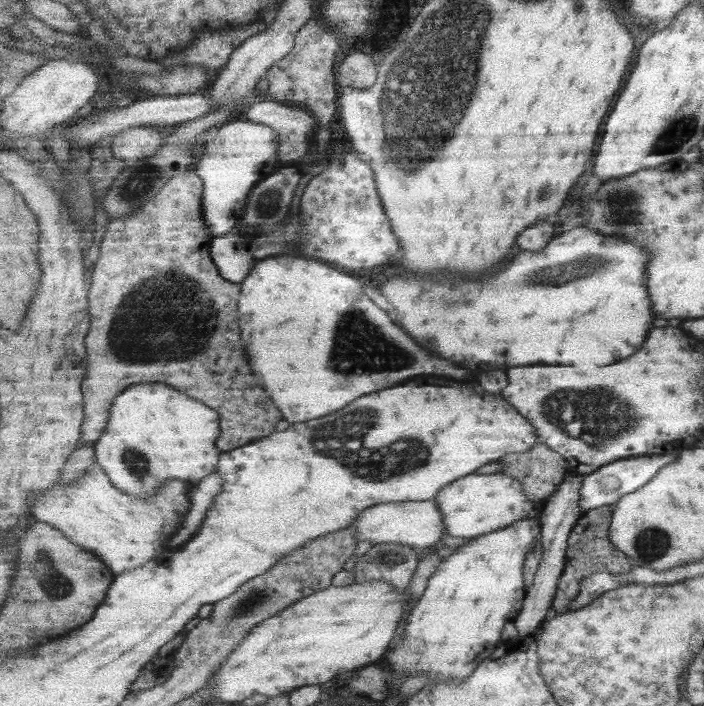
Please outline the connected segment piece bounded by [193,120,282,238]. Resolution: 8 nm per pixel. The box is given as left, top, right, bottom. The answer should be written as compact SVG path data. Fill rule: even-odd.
M246 120L225 124L207 137L203 154L193 170L204 182L203 208L214 238L227 235L240 225L253 186L279 168L279 144L282 139L273 128Z

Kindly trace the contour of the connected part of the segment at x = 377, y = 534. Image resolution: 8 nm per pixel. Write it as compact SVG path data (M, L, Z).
M405 501L381 503L363 511L355 522L356 537L359 541L367 540L373 545L401 543L416 550L428 551L439 545L447 534L443 513L437 501Z

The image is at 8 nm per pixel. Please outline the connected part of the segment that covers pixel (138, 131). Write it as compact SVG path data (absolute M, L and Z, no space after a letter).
M159 126L129 128L114 136L111 153L125 162L139 162L142 158L159 154L166 138L167 130Z

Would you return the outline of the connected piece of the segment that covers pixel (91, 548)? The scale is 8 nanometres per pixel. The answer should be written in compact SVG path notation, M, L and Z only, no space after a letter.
M95 463L93 468L89 468L85 476L78 478L71 486L59 486L51 490L41 490L33 492L36 494L32 498L31 512L37 521L49 523L55 528L62 530L65 536L84 550L96 554L116 575L123 574L130 570L137 570L144 564L157 559L166 553L163 540L169 540L182 526L191 510L190 490L187 483L177 478L169 479L157 494L153 494L149 500L143 496L133 496L123 492L121 488L113 486L107 473Z

